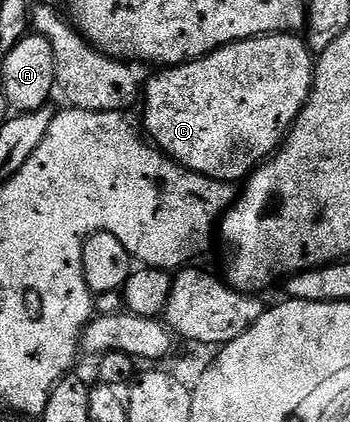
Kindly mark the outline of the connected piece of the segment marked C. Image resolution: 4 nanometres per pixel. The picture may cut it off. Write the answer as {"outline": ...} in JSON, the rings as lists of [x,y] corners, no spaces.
{"outline":[[[278,33],[275,35],[260,35],[258,39],[244,39],[238,43],[232,43],[226,47],[220,47],[218,51],[212,51],[210,55],[204,55],[202,59],[196,59],[190,63],[179,63],[166,66],[153,80],[149,79],[143,88],[143,105],[145,103],[145,127],[149,130],[148,138],[170,159],[186,167],[188,171],[194,171],[200,175],[206,175],[212,179],[218,179],[224,183],[234,185],[248,180],[249,176],[270,158],[284,143],[293,123],[301,115],[302,109],[309,101],[309,94],[313,92],[313,76],[315,74],[315,56],[309,50],[309,44],[304,38],[293,33]]]}

